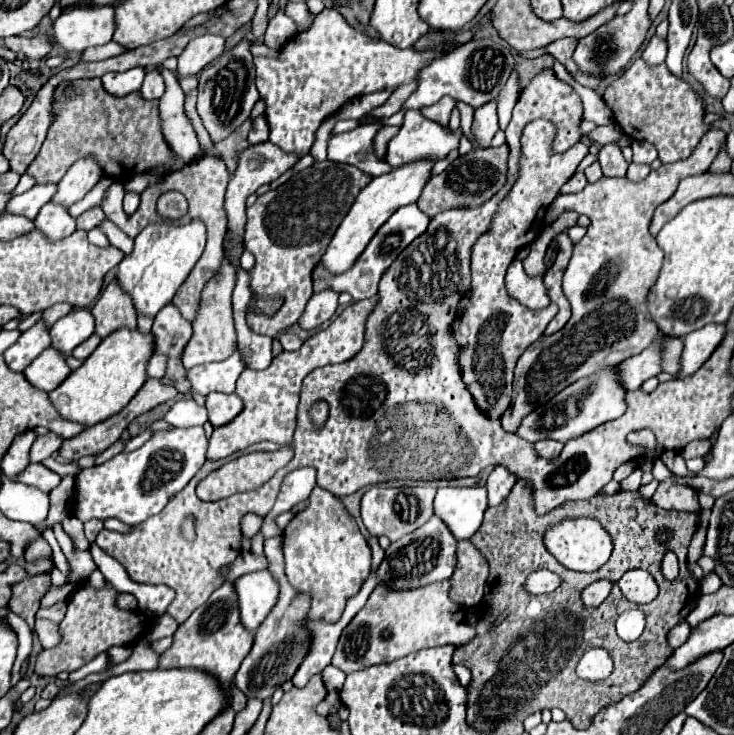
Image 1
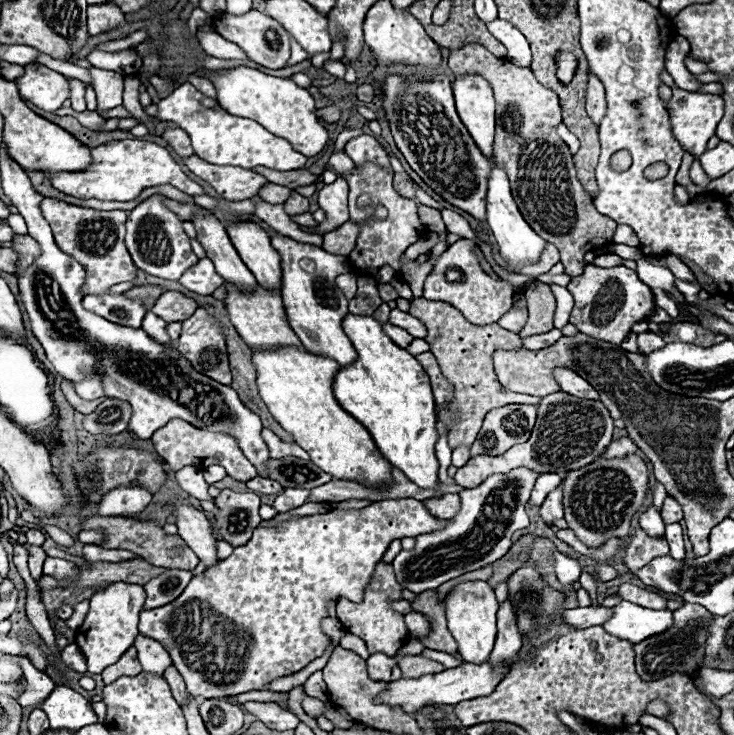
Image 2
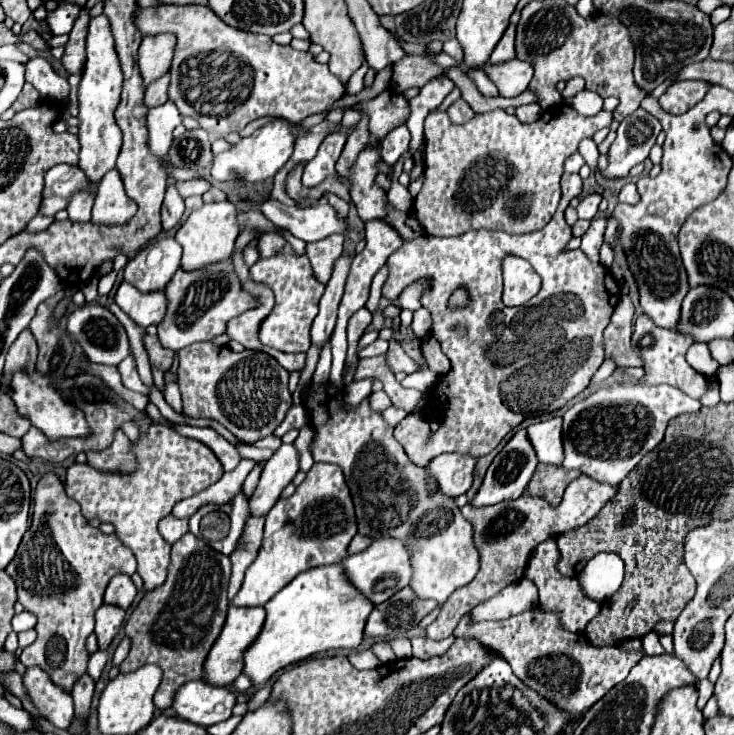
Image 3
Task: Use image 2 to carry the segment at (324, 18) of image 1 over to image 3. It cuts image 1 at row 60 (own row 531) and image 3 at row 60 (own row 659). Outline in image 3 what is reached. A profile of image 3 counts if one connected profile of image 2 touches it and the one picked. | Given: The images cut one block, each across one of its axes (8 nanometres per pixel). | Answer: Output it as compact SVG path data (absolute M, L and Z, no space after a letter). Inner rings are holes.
M160 4L150 8L136 8L134 24L142 32L142 36L154 36L162 32L174 34L176 48L170 66L170 86L168 98L178 106L182 116L192 116L210 136L224 136L230 132L240 132L246 124L260 116L280 116L288 122L298 124L310 114L324 112L338 104L346 88L338 76L328 70L328 64L320 64L314 60L312 52L300 52L292 46L276 44L270 36L250 34L246 30L238 30L222 22L210 6L200 4Z

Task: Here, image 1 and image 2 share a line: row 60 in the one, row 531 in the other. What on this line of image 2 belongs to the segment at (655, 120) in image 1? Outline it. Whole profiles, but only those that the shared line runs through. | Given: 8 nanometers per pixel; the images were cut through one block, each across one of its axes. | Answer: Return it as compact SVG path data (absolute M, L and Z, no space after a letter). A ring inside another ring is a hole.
M636 528L622 550L622 560L626 568L632 574L636 574L650 560L654 560L656 556L666 556L666 554L668 554L668 544L664 536L652 538L642 528Z

